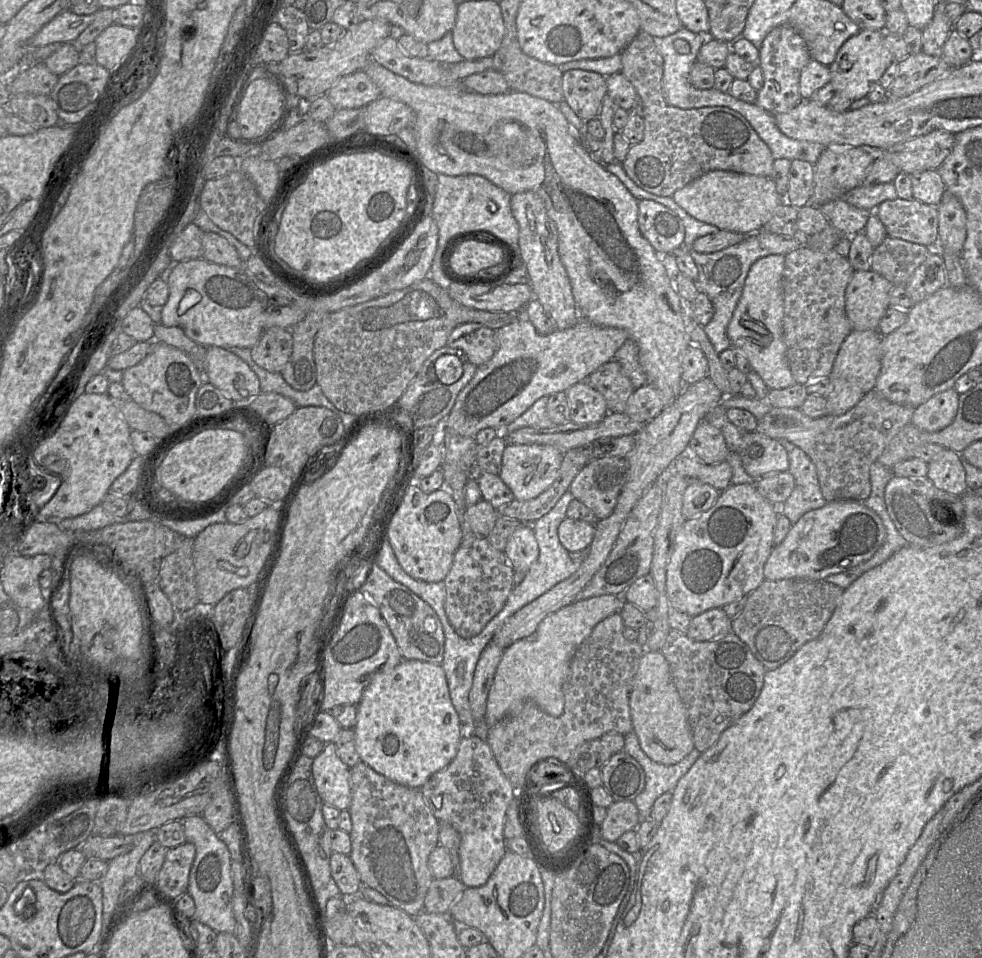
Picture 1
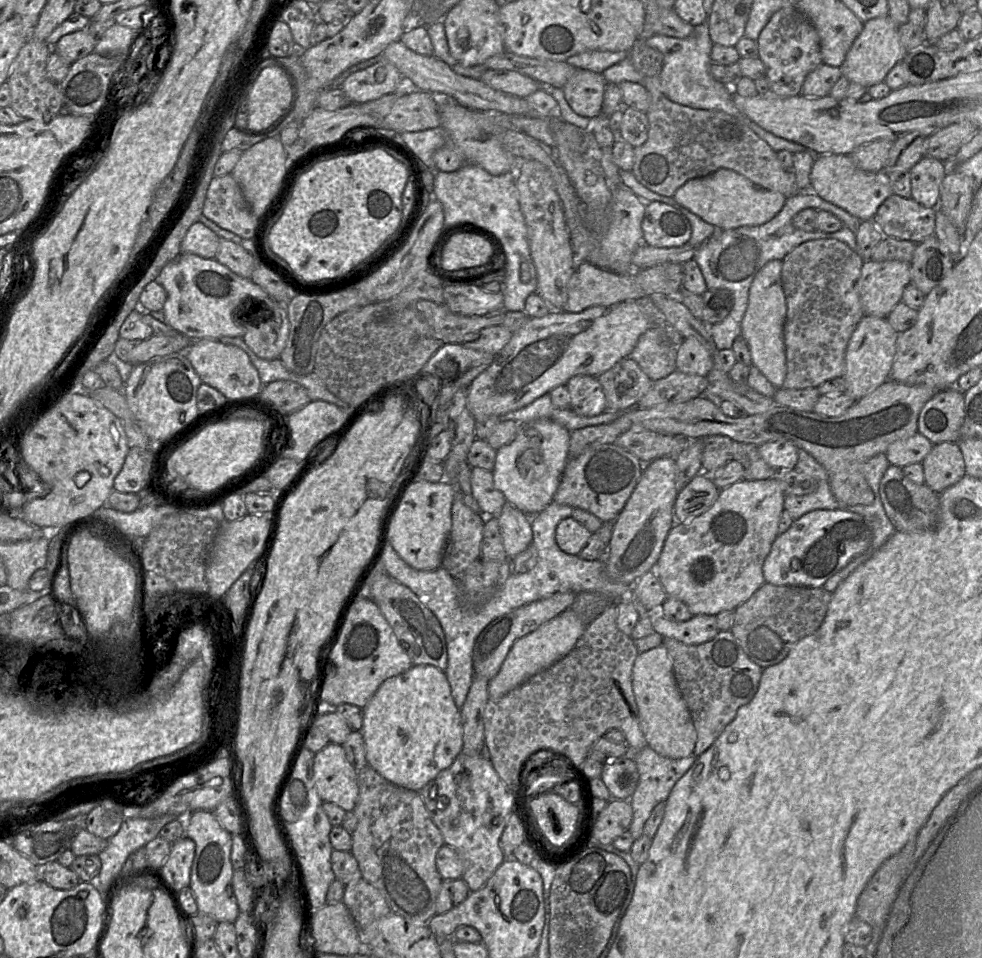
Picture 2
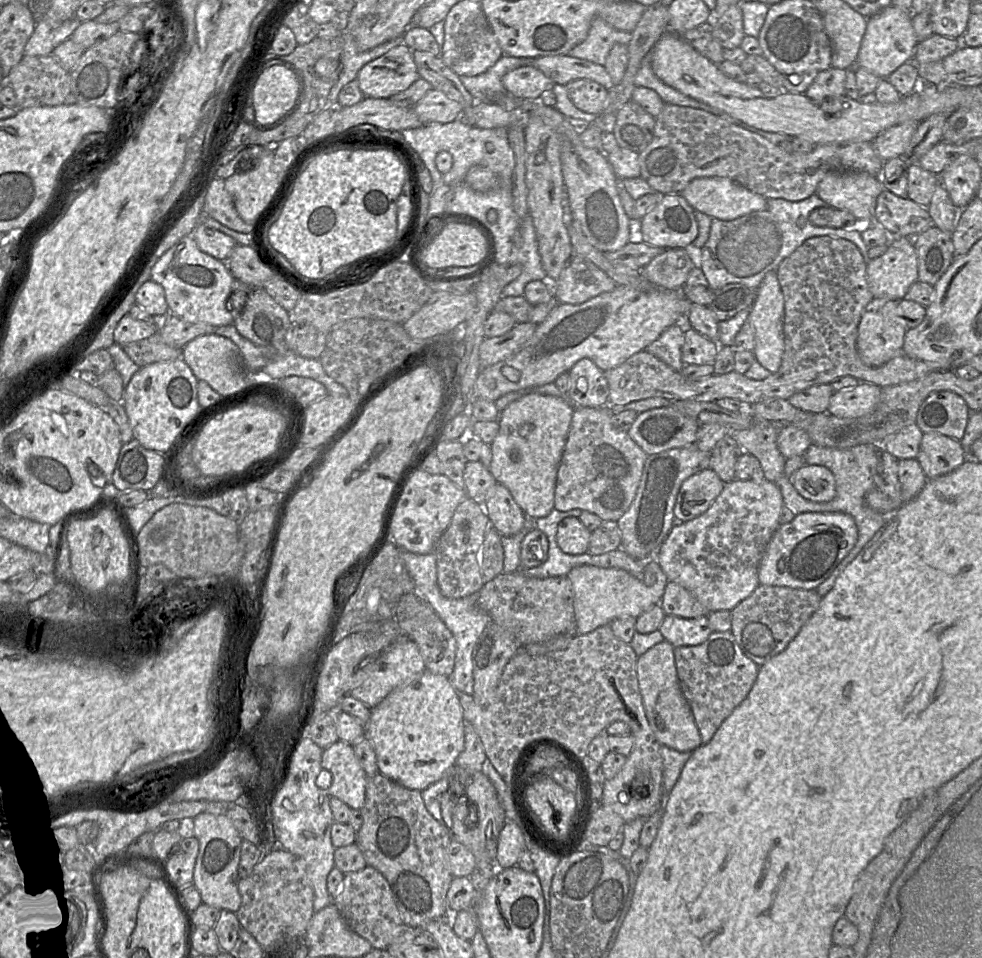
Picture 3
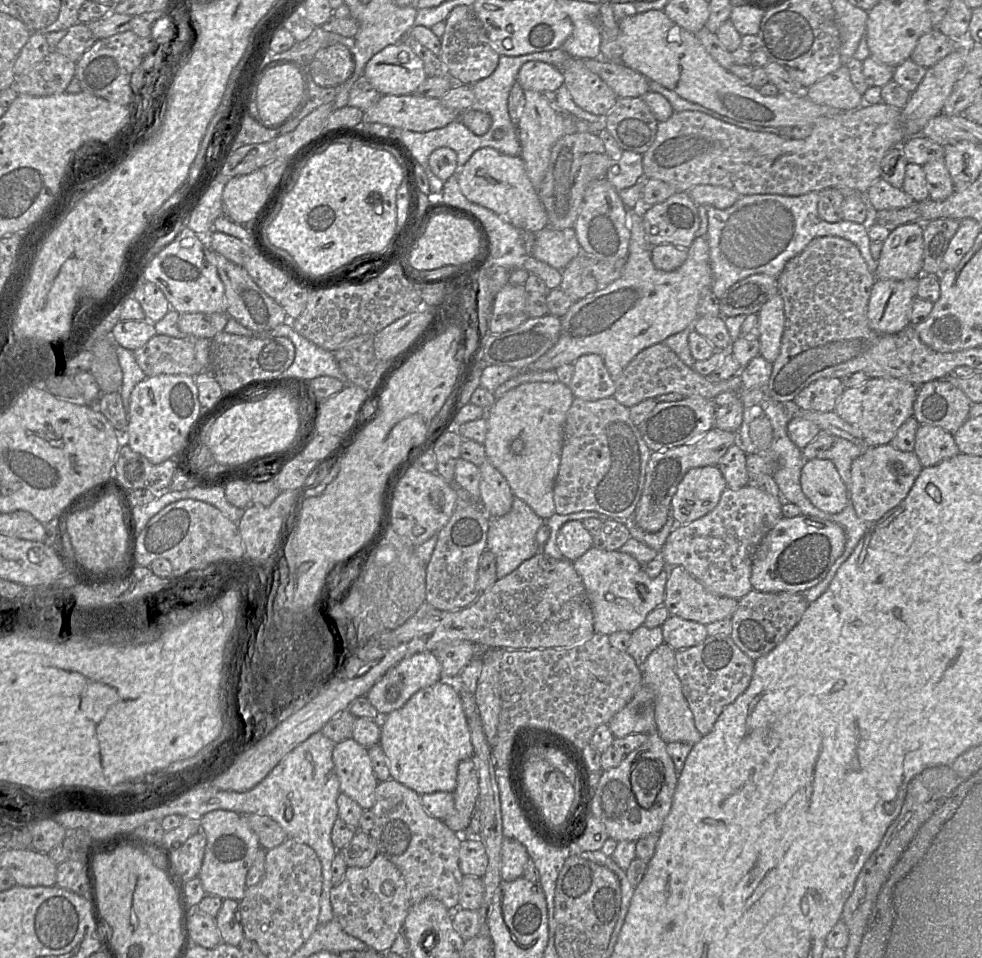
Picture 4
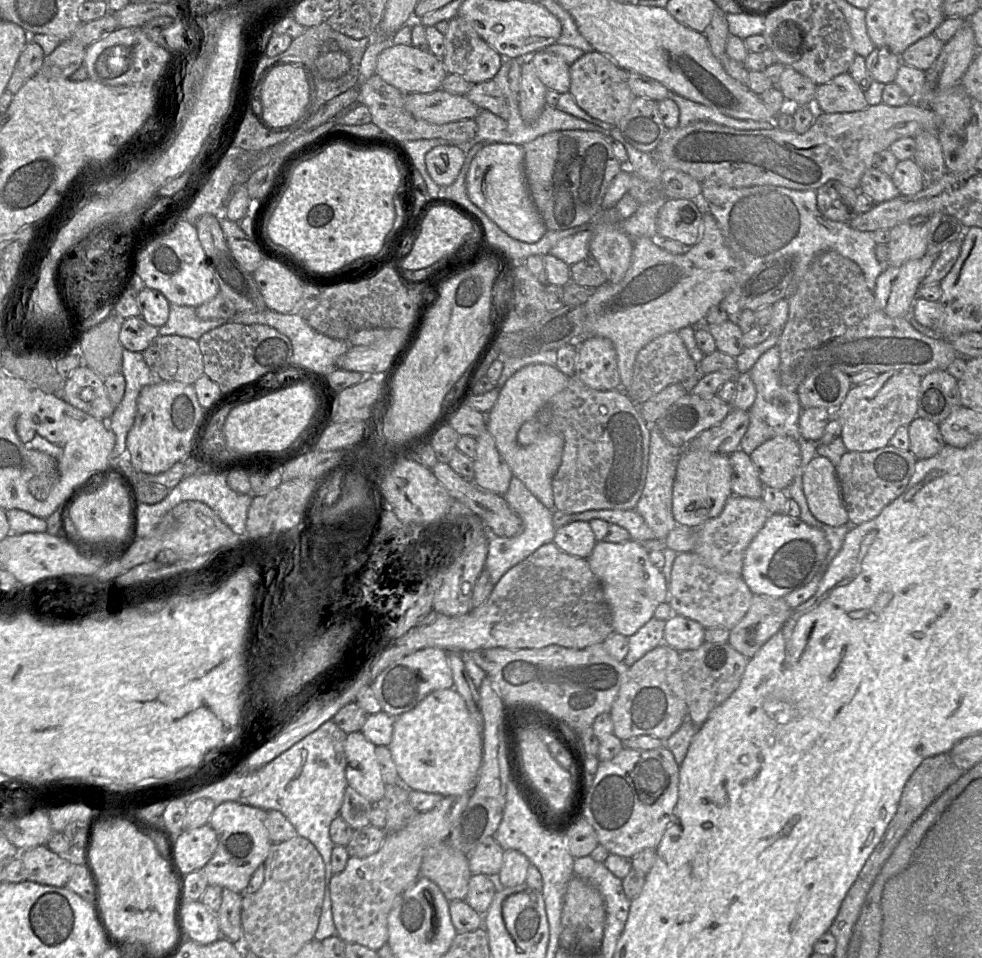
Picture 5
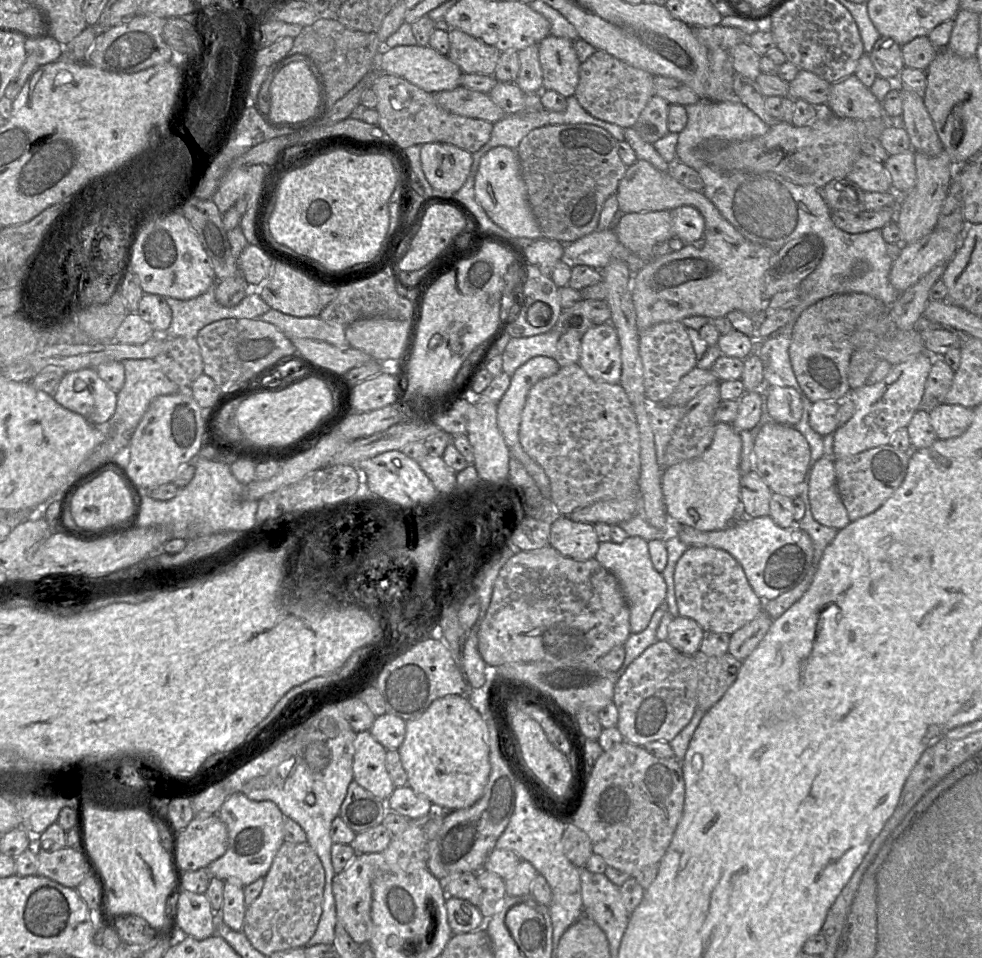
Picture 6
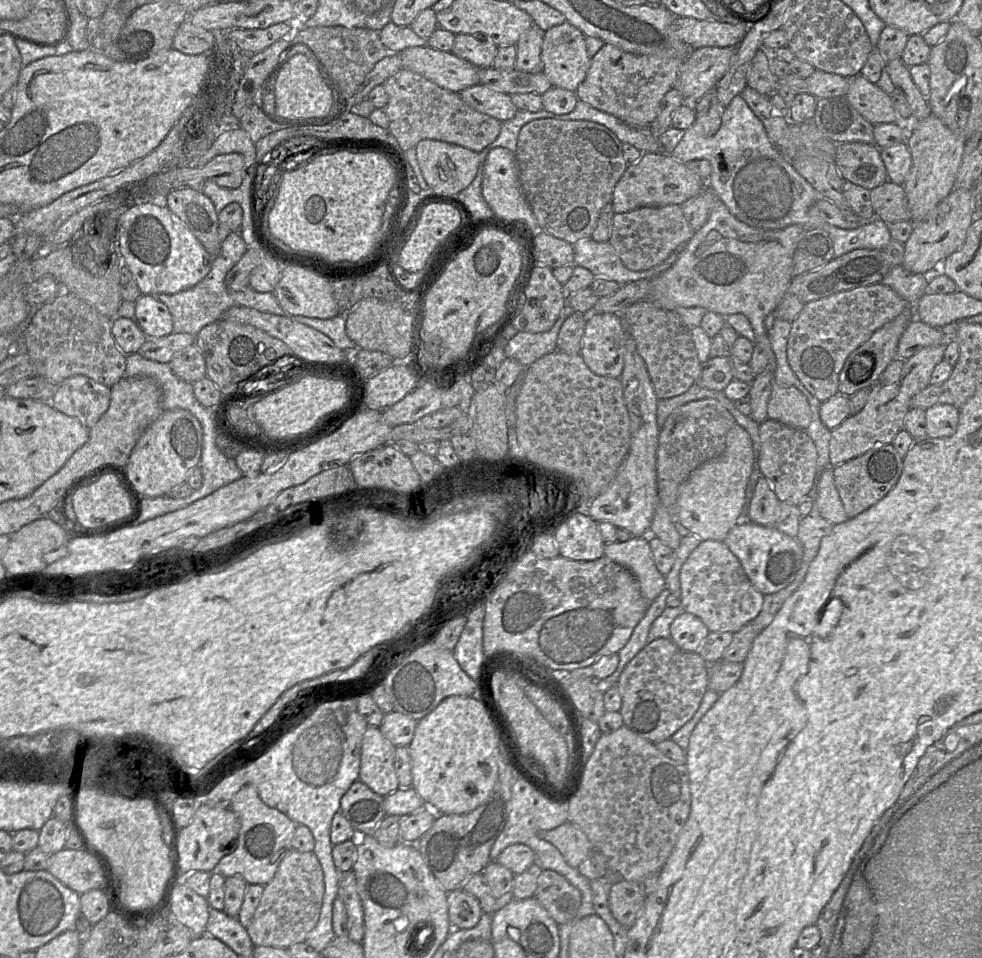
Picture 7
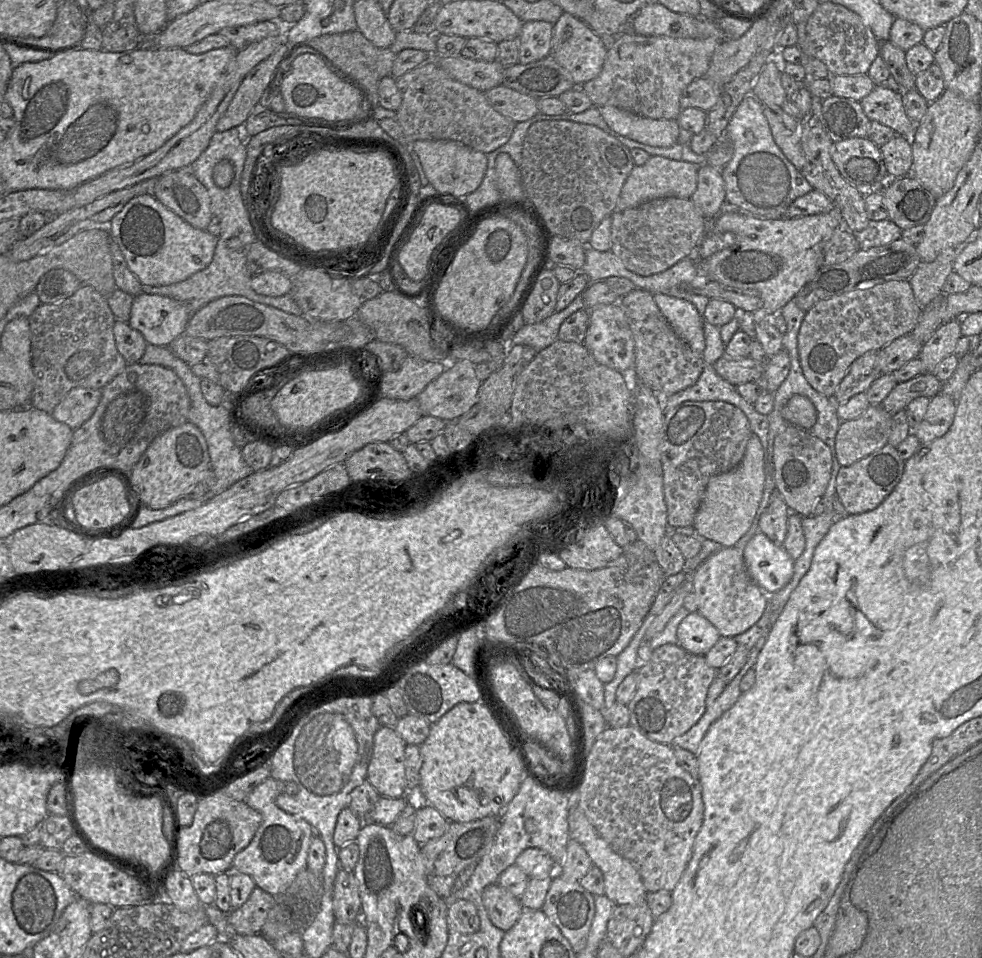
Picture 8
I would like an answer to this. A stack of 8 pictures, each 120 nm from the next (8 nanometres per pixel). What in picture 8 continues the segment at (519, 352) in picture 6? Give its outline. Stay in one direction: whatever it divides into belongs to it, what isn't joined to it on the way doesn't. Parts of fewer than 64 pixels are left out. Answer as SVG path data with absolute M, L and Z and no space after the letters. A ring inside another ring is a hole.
M582 293L565 309L554 312L548 318L534 323L525 324L512 338L513 345L527 345L535 351L541 351L558 339L561 324L576 311L585 308Z

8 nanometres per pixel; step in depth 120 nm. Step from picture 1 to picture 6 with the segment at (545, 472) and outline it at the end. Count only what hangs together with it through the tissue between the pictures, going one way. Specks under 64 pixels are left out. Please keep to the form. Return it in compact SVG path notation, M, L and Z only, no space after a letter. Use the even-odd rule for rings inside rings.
M537 356L525 364L520 366L512 375L511 383L501 400L497 404L497 423L504 437L506 445L510 450L510 455L519 460L528 474L532 477L542 495L546 498L551 497L550 481L544 469L534 461L523 449L519 440L519 428L521 422L521 414L528 396L528 393L533 385L538 381L556 374L560 369L559 364L554 358L546 356Z

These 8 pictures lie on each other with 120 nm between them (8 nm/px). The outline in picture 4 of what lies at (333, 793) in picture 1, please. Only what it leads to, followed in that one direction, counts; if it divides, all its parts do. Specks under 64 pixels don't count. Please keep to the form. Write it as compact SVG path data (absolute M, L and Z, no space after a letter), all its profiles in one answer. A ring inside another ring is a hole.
M353 738L346 739L335 745L332 758L340 782L340 793L348 795L362 809L371 809L376 801L379 781L368 748Z

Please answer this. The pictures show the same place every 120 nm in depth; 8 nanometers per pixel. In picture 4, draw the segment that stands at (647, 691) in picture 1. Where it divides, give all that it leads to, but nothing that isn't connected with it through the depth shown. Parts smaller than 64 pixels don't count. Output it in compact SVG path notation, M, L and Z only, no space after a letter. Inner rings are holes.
M666 643L657 647L640 666L642 682L655 694L656 730L666 742L682 742L695 745L703 737L694 723L694 715L683 694L681 681L676 673L676 651Z

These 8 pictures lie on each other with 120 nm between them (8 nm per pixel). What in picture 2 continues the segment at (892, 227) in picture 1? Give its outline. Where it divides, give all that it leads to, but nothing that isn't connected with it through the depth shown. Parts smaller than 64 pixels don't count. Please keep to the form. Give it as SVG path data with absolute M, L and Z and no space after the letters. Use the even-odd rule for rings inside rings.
M893 193L879 206L872 221L885 236L918 244L935 235L936 211Z

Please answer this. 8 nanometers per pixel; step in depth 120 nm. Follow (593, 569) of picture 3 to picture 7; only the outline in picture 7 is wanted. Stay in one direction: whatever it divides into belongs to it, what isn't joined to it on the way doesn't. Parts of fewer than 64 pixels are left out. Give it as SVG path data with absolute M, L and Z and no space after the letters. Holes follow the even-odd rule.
M647 536L632 537L625 542L607 543L604 556L634 574L640 592L647 602L652 602L666 588L665 576L655 565Z

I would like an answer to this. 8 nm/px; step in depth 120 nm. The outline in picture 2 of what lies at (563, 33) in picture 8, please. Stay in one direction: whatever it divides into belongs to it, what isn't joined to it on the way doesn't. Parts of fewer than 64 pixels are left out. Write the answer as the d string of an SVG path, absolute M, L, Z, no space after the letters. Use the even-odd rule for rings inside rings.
M486 69L479 78L483 83L487 84L488 86L500 90L506 93L513 94L519 97L527 97L540 87L547 87L542 86L538 81L522 74L518 71L513 70L504 70L504 69Z

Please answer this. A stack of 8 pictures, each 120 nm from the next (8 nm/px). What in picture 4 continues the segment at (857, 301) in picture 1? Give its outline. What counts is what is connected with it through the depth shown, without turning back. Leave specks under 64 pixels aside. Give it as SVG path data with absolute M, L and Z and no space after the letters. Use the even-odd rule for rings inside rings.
M921 223L891 229L877 260L876 280L905 280L923 274L923 229Z

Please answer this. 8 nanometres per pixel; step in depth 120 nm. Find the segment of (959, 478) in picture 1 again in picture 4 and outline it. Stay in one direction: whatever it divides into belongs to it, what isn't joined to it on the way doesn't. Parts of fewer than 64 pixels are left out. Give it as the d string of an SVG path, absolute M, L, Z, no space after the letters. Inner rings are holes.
M920 424L915 434L913 452L924 468L955 456L959 449L953 434L939 426Z

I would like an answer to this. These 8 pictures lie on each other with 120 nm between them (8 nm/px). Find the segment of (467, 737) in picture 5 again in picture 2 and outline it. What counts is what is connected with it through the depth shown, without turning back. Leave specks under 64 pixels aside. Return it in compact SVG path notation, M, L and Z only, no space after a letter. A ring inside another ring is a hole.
M413 665L406 672L385 680L363 710L361 733L368 765L394 785L419 792L462 752L461 709L452 697L445 671L432 665Z

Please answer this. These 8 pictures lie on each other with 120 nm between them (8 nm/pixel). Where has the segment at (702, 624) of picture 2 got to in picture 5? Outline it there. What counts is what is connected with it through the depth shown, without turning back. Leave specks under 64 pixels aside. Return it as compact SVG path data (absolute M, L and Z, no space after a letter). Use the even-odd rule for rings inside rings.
M672 614L665 622L664 643L678 652L694 650L705 642L705 630L696 620Z

